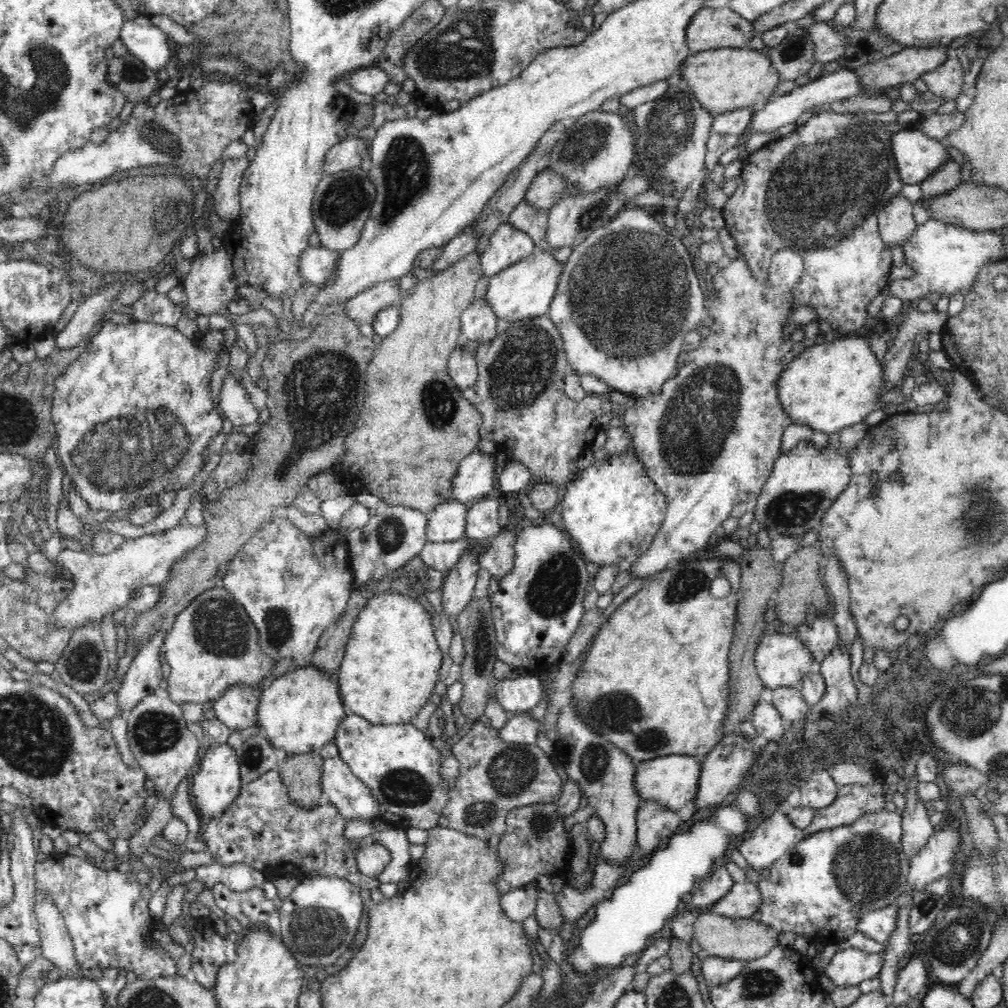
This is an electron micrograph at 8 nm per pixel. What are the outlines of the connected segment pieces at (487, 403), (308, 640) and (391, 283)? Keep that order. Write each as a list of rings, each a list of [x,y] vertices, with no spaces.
[[[549,314],[512,321],[494,340],[480,345],[475,354],[479,378],[463,393],[485,414],[481,438],[498,443],[500,450],[510,449],[512,460],[522,462],[531,476],[546,479],[546,484],[570,485],[578,476],[578,458],[591,449],[602,429],[602,402],[606,397],[587,394],[576,402],[566,394],[569,358],[556,323]]]
[[[288,517],[274,518],[265,527],[260,529],[255,535],[238,550],[238,554],[227,563],[227,571],[222,578],[221,585],[246,609],[252,622],[257,626],[260,634],[260,643],[262,643],[262,651],[266,651],[270,657],[276,660],[281,658],[292,657],[292,671],[297,667],[304,667],[310,664],[310,657],[317,647],[318,641],[322,633],[328,629],[338,618],[344,614],[353,591],[352,575],[350,570],[350,547],[348,547],[348,537],[339,528],[330,527],[319,536],[308,535],[302,532],[292,520]]]
[[[399,278],[386,279],[352,295],[346,300],[344,314],[350,315],[359,325],[372,323],[384,308],[394,306],[400,309],[405,294],[406,290],[403,292],[400,288]]]

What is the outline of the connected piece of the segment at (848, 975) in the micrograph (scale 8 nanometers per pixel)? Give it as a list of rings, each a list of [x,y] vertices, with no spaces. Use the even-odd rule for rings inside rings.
[[[850,947],[836,952],[824,973],[835,985],[858,985],[862,980],[878,977],[886,962],[884,950],[868,953]]]

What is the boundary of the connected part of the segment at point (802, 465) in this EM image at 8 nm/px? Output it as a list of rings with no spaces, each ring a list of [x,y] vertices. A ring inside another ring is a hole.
[[[802,439],[790,452],[784,452],[774,462],[774,472],[753,503],[754,518],[761,528],[776,528],[789,538],[801,538],[804,533],[822,530],[822,518],[830,506],[849,488],[852,479],[852,457],[828,444],[826,448]]]

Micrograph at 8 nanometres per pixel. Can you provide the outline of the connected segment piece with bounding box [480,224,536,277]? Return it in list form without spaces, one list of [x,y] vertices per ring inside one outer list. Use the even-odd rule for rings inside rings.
[[[501,225],[490,238],[490,246],[481,257],[484,277],[492,277],[530,256],[536,249],[531,236],[510,225]]]

